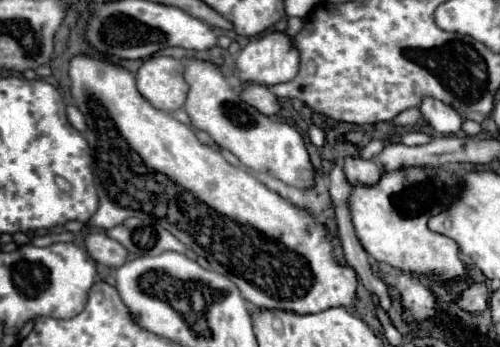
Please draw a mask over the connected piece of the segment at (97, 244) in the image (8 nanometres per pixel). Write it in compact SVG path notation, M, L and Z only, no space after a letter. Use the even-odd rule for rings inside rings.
M91 231L85 237L85 249L97 263L109 267L123 265L123 261L127 261L127 249L123 249L123 245L119 245L115 239L107 237L101 231Z

